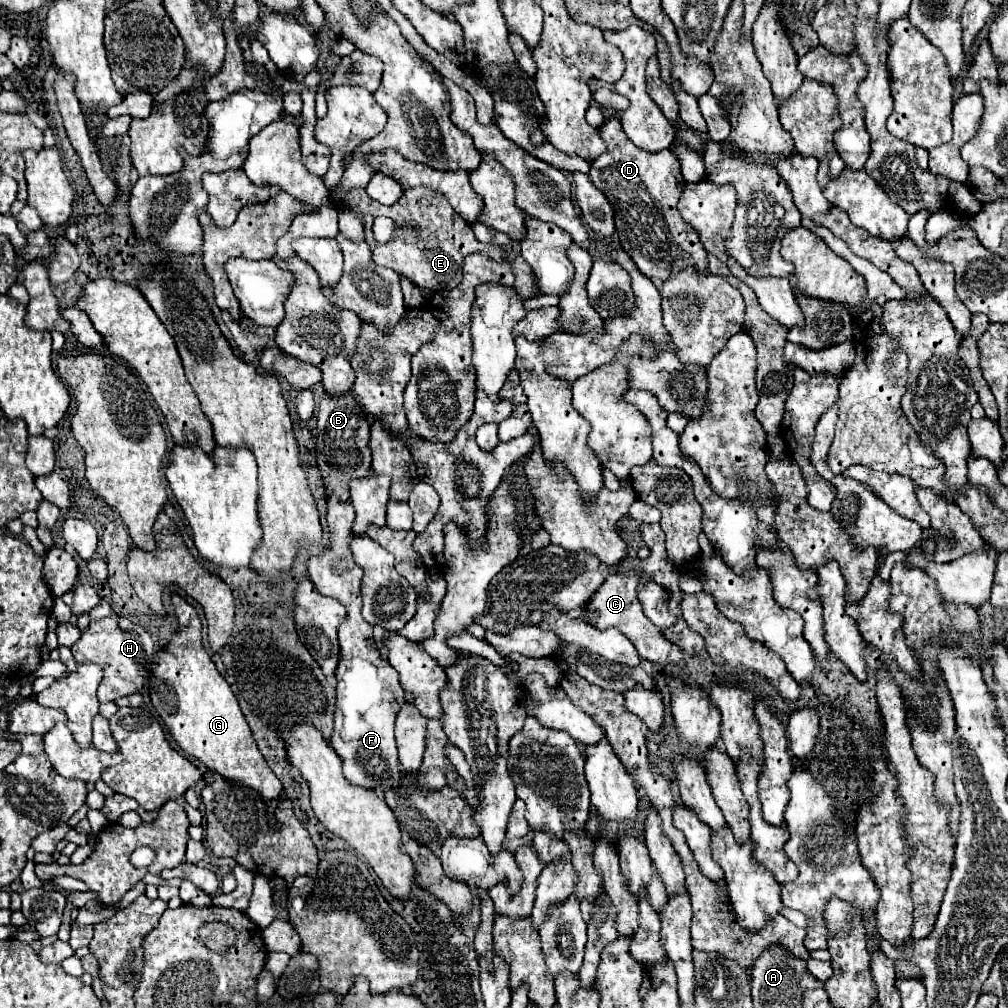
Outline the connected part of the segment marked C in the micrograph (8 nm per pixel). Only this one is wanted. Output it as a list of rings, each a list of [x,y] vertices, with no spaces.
[[[626,571],[626,573],[614,573],[610,575],[600,587],[598,591],[586,601],[586,609],[590,615],[594,615],[592,623],[598,629],[606,629],[606,627],[616,627],[622,635],[626,635],[632,645],[636,647],[638,655],[642,659],[654,661],[658,665],[668,665],[668,663],[682,663],[682,655],[680,649],[670,643],[666,637],[660,635],[660,629],[644,615],[642,605],[636,597],[636,587],[640,581],[650,581],[648,575],[644,573],[636,573],[636,571]]]

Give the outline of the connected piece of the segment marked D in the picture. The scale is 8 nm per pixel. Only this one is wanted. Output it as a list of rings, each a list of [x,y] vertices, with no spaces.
[[[620,111],[612,113],[600,127],[600,137],[606,143],[606,151],[592,161],[588,175],[592,183],[608,197],[614,209],[614,223],[622,249],[656,285],[668,279],[672,263],[680,255],[692,255],[696,267],[704,271],[708,267],[708,253],[700,243],[700,235],[694,227],[684,223],[676,209],[676,203],[684,191],[678,159],[668,149],[652,153],[636,147],[622,131]]]

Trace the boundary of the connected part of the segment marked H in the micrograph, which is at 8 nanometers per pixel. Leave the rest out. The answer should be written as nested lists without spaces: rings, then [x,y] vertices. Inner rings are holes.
[[[124,617],[90,621],[90,625],[82,631],[82,637],[72,645],[72,655],[76,663],[98,663],[104,669],[104,679],[98,687],[100,703],[116,701],[120,697],[136,693],[144,685],[144,677],[156,659],[154,643],[148,631]]]

